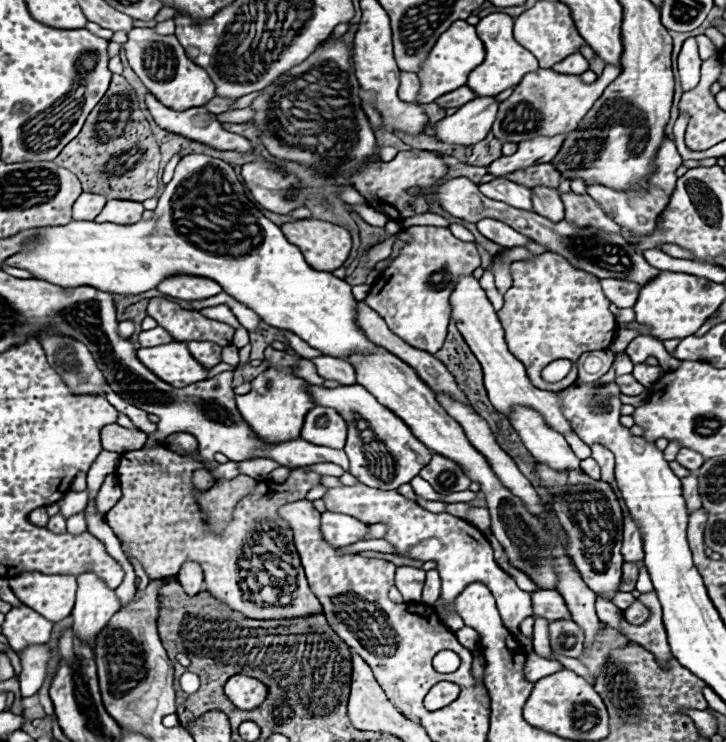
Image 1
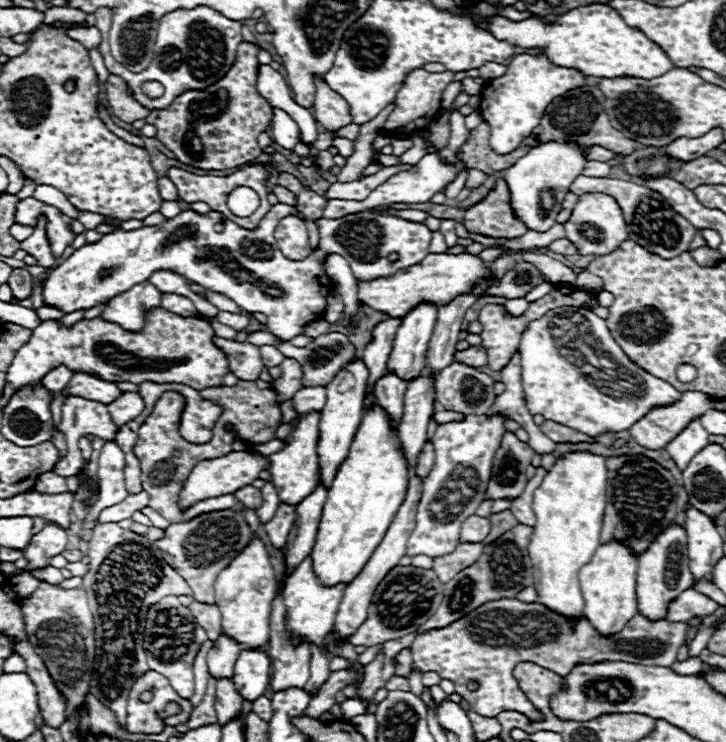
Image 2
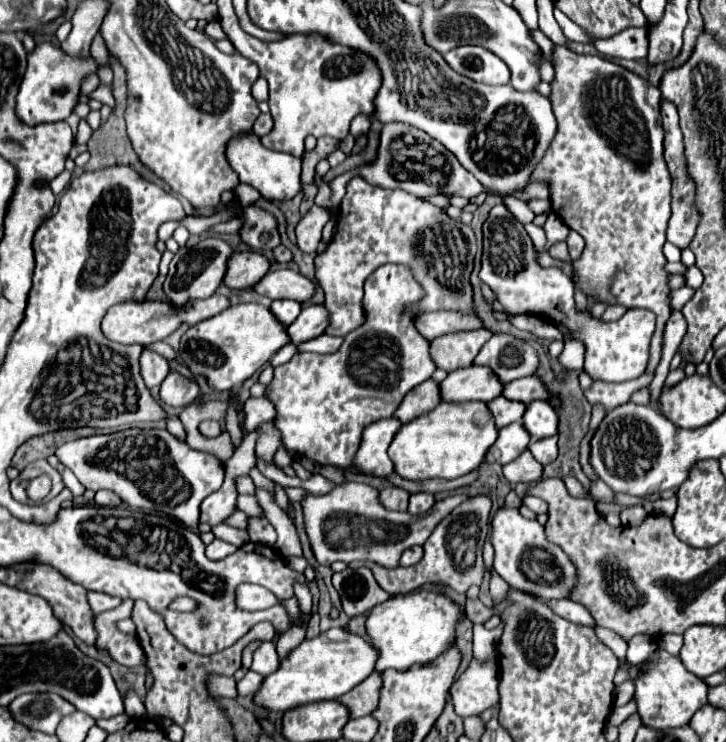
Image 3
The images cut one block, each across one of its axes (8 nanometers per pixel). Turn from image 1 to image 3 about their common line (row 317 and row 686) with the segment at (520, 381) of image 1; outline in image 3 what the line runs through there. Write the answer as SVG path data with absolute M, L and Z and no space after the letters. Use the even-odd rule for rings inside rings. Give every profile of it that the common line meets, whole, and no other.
M472 660L470 666L458 676L458 680L450 688L454 712L466 718L472 714L482 714L490 706L496 706L498 682L500 668L496 660L490 662Z

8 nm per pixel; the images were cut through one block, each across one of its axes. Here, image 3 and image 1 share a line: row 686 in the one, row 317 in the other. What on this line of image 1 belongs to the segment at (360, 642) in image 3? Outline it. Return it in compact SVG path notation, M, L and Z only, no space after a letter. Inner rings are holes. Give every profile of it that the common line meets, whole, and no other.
M190 154L180 160L172 182L166 184L164 194L158 198L158 206L154 208L154 216L150 220L140 220L128 226L80 220L72 220L66 226L46 226L44 232L36 236L34 250L22 250L4 260L4 264L30 270L38 280L46 280L62 288L86 284L112 294L140 294L156 288L156 284L160 284L164 278L178 274L202 276L218 282L226 294L254 310L262 322L294 332L326 356L338 358L356 350L362 352L374 348L374 344L358 330L354 322L356 300L352 296L352 286L330 272L310 268L302 252L286 240L280 226L268 220L254 206L254 202L246 198L244 184L238 182L234 168L218 158L202 154Z

